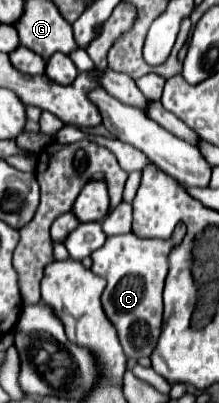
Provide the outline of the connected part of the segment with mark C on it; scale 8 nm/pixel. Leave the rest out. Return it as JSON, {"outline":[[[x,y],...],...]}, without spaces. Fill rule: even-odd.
{"outline":[[[125,233],[107,237],[105,245],[91,255],[91,271],[107,281],[107,287],[101,295],[103,311],[117,329],[127,357],[149,357],[153,353],[153,347],[157,347],[163,321],[161,293],[167,277],[167,255],[173,245],[175,243],[171,241],[141,239],[135,233]]]}

